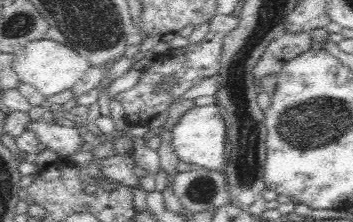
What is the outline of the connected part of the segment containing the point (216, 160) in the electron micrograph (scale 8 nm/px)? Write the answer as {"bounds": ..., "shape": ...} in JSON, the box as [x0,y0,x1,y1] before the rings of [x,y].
{"bounds":[171,103,227,171],"shape":[[[213,103],[195,105],[177,121],[171,130],[172,146],[177,160],[210,171],[222,171],[227,162],[227,128],[219,107]]]}

